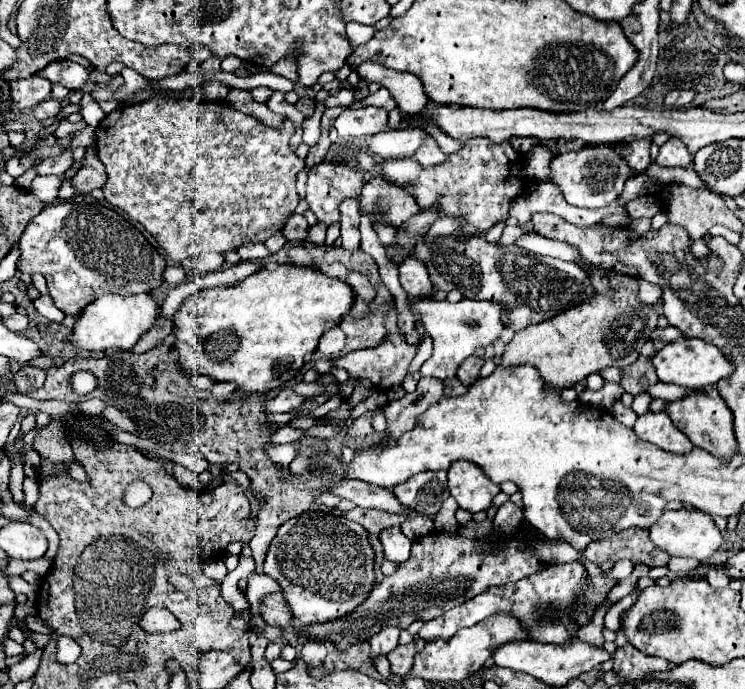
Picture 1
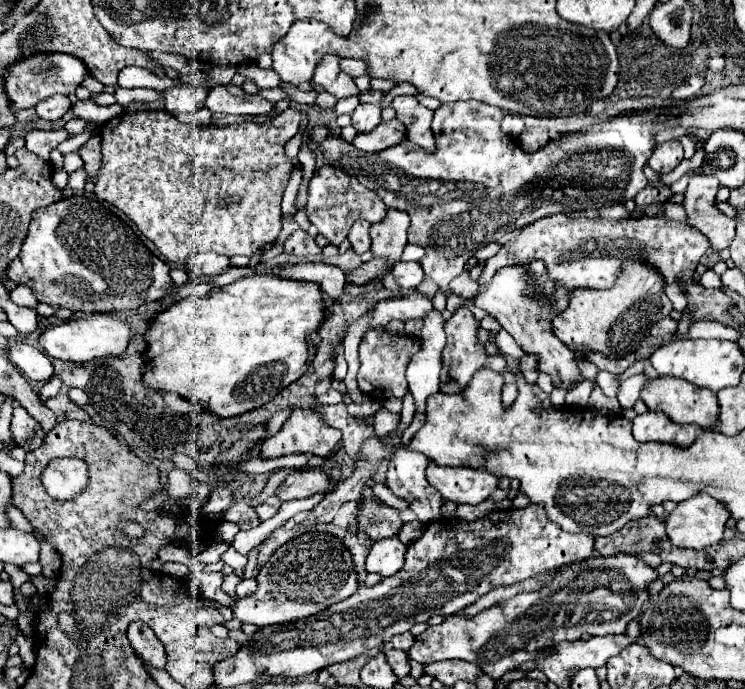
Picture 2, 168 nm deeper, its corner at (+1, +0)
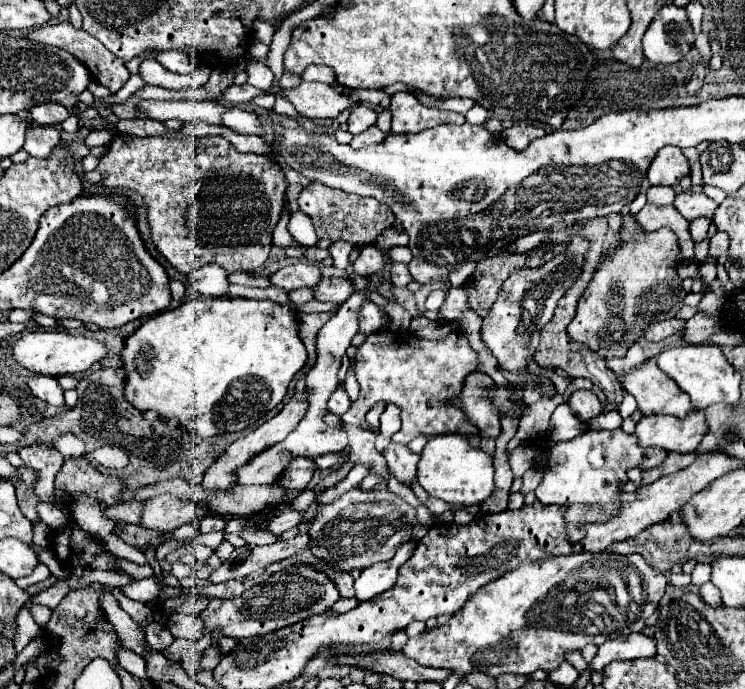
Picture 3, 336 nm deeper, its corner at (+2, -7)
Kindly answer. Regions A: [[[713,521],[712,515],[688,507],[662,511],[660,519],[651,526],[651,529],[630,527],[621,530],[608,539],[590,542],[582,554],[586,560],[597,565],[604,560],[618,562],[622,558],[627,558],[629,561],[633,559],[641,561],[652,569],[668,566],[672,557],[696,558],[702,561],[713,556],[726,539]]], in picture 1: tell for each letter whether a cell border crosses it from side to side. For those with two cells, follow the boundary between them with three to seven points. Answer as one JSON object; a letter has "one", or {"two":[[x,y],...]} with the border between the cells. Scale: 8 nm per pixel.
{"A":{"two":[[649,529],[649,538],[671,557]]}}

